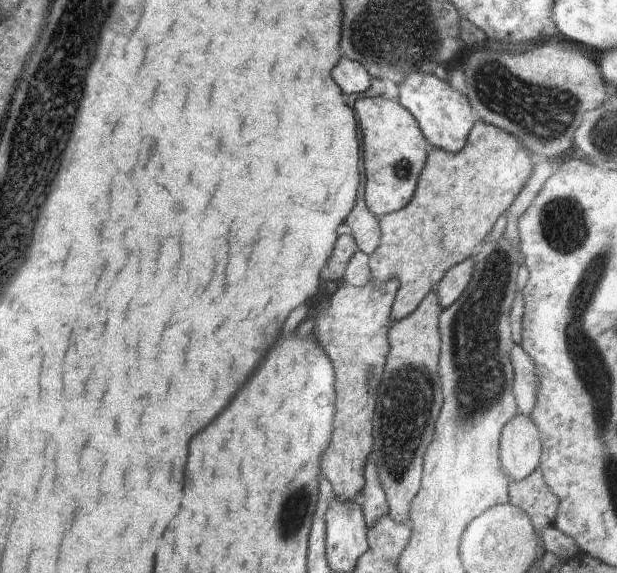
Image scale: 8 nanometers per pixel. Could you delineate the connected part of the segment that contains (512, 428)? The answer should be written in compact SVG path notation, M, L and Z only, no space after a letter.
M515 414L500 435L500 464L511 480L531 475L540 465L540 429L529 416Z

